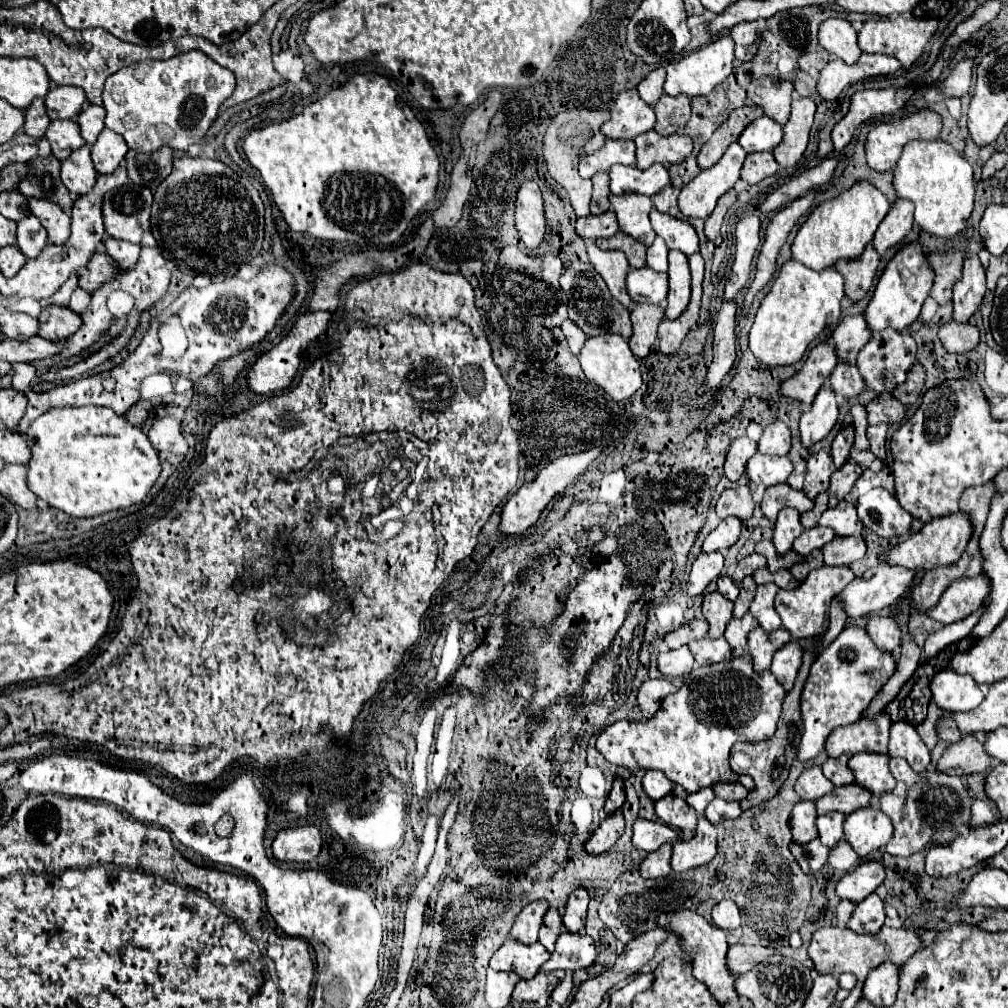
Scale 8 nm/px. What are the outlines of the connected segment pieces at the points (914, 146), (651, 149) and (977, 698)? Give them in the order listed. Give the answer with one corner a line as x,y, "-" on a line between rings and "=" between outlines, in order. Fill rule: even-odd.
942,139
908,141
894,169
896,197
910,199
916,205
916,223
934,235
954,237
966,227
974,207
974,177
972,165
960,151
=
654,129
638,135
636,143
636,167
646,169
652,163
662,163
664,167
680,163
692,153
692,141
684,133
658,135
=
944,669
934,675
930,683
932,697
936,699
942,711
972,711
984,701
984,693
980,685
966,675
954,673
952,669

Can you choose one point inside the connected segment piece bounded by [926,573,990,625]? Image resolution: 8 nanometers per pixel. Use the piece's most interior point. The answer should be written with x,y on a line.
965,596

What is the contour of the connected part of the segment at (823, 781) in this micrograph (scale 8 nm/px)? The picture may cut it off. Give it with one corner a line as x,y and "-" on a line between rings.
810,767
804,769
804,773
798,777
794,791
800,795
800,799
806,797
814,797
814,801
826,793
830,793
834,789
834,785
824,777
820,767

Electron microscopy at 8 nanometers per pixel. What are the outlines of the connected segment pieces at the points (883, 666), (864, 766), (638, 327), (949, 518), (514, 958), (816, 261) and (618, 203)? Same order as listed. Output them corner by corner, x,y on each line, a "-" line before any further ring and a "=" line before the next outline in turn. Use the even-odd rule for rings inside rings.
846,625
842,633
814,659
808,681
804,685
800,697
804,733
798,745
798,761
804,763
814,759
824,749
824,739
832,729
858,721
862,711
894,671
896,661
892,653
878,649
864,627
=
858,753
850,757
848,767
852,769
858,785
868,789
872,795
882,795
896,785
888,769
888,759
890,757
886,753
=
638,303
634,305
634,309
630,311
630,319
632,319
632,327
634,333
630,337
630,349
636,357
646,357
656,341
656,331
660,321
664,319
664,311
658,305
650,305
650,303
=
964,511
950,513
946,517
936,517
934,521
926,523
918,533
910,535
904,543
896,545
888,553
882,553
880,561
890,563
890,565
902,565
902,567
912,567
914,571
920,569
930,569
930,567
946,567
954,561
960,559
962,551
966,549
966,543
972,535
972,521
=
508,937
502,947
492,955
490,967
494,971
514,971
520,979
532,979
544,961
550,959
550,953
544,949
542,943
522,945
=
856,181
850,189
846,189
838,197
822,201
808,215
808,219
800,225
796,239
792,243
792,257
816,271
822,271
834,265
834,261
838,259
860,257
864,247
872,241
888,209
890,209
890,203
876,185
868,181
=
636,193
610,195
610,209
618,217
620,231
624,231
630,237
642,241
646,247
652,245
656,233
650,227
650,219
648,219
648,213
652,209
650,197
636,195

